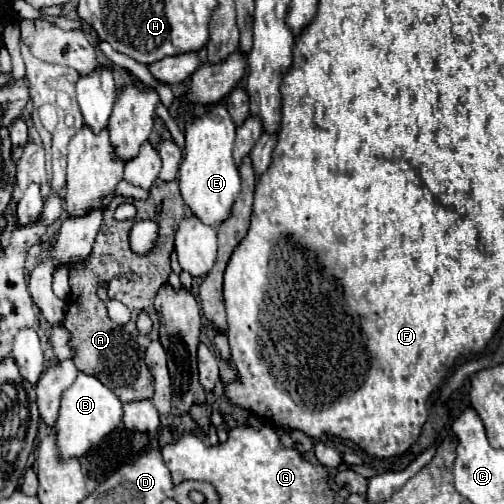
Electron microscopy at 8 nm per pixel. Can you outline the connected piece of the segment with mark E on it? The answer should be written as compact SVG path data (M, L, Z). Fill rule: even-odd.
M222 104L210 106L206 116L192 118L186 126L186 158L178 176L180 192L192 214L208 226L218 226L228 220L234 200L240 194L240 174L232 158L234 132L236 126Z

